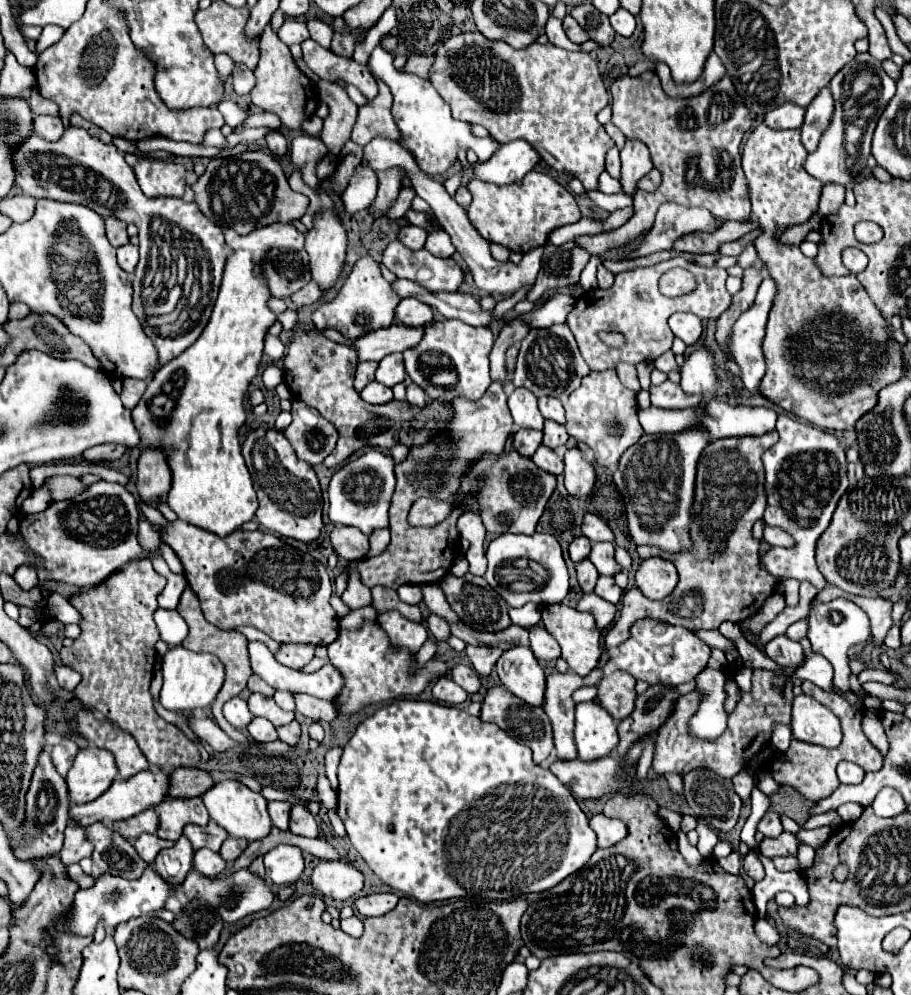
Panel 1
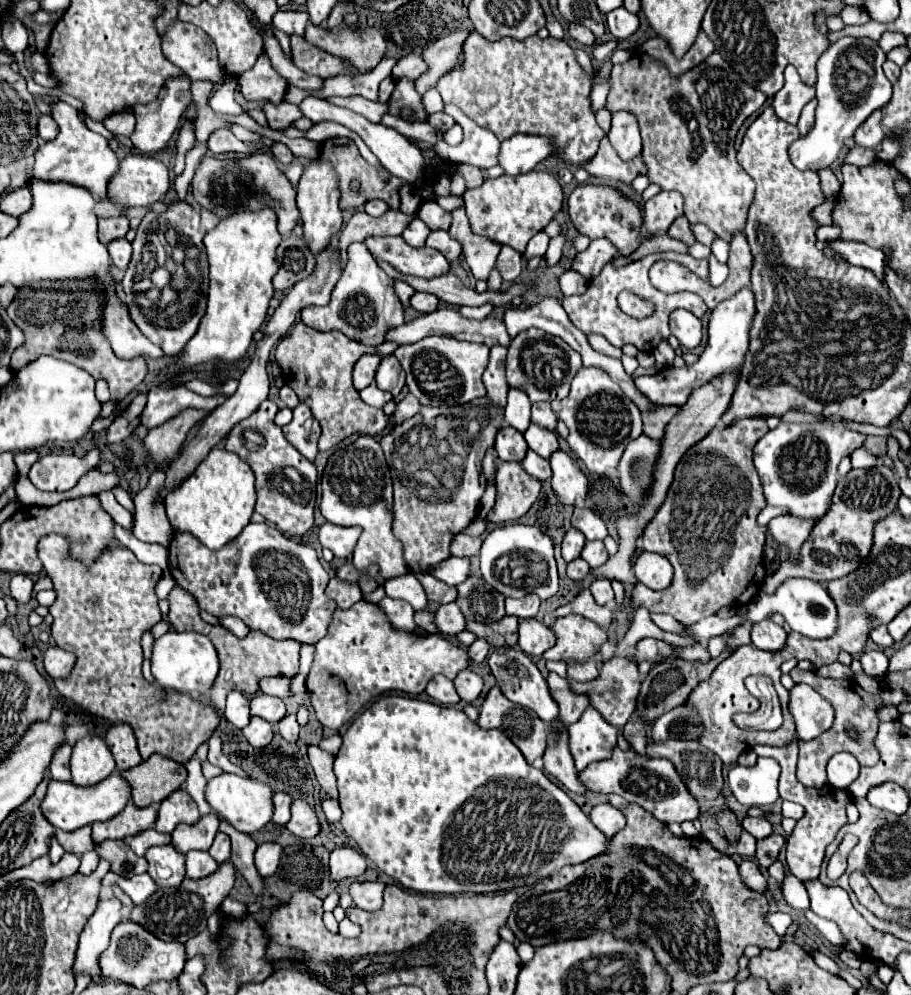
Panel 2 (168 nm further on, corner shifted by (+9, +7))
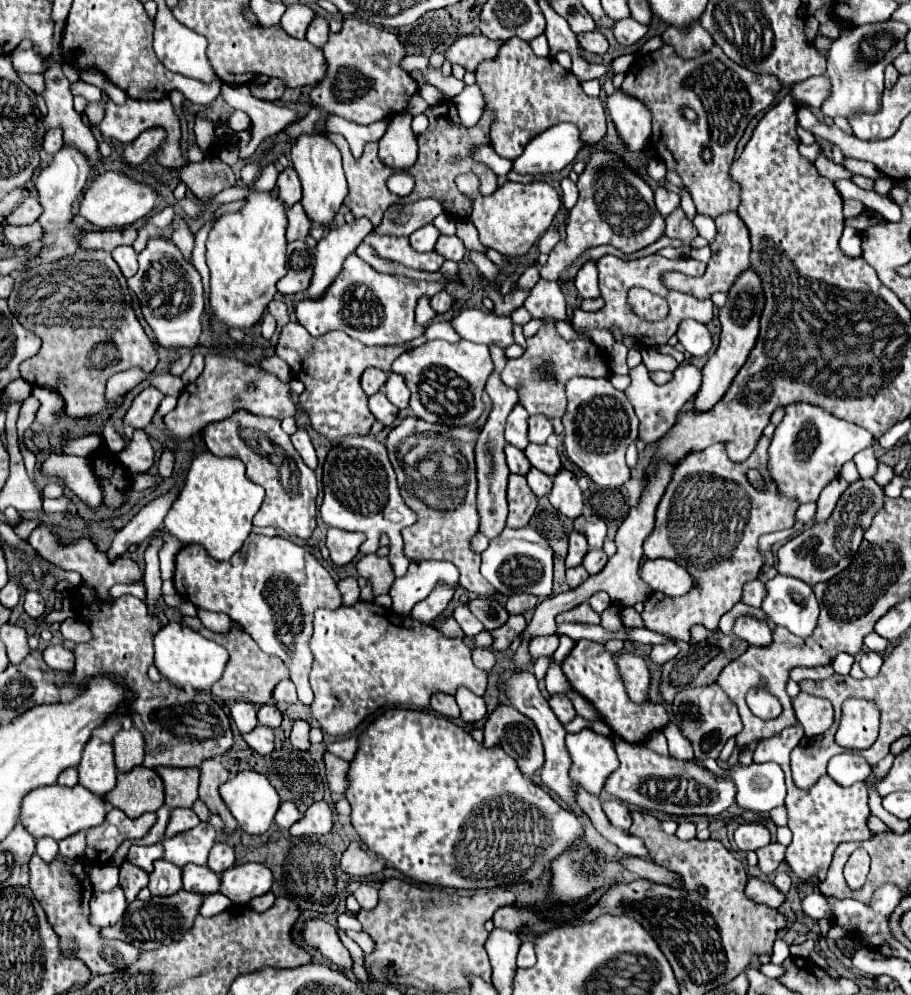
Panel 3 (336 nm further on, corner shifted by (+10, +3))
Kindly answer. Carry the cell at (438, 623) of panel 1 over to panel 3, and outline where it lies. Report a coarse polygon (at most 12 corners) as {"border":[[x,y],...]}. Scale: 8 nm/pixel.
{"border":[[467,606],[453,612],[457,624],[469,640],[483,630],[483,624]]}

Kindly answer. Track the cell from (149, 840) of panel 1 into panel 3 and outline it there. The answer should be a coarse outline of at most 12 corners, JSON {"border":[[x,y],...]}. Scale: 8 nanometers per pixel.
{"border":[[163,844],[131,846],[127,860],[153,870],[163,858]]}

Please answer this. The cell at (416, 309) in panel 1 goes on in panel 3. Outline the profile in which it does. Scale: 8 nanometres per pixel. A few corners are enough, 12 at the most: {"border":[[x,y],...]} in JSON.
{"border":[[445,290],[429,298],[435,312],[447,312],[453,298]]}

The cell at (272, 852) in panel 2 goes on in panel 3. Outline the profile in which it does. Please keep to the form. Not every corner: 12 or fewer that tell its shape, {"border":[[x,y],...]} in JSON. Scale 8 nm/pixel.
{"border":[[249,862],[223,872],[221,892],[235,904],[271,888],[265,864]]}

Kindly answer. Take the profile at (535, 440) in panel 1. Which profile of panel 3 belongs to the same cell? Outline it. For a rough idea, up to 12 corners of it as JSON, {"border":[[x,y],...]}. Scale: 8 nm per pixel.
{"border":[[505,444],[511,474],[525,474],[531,466],[523,450]]}

